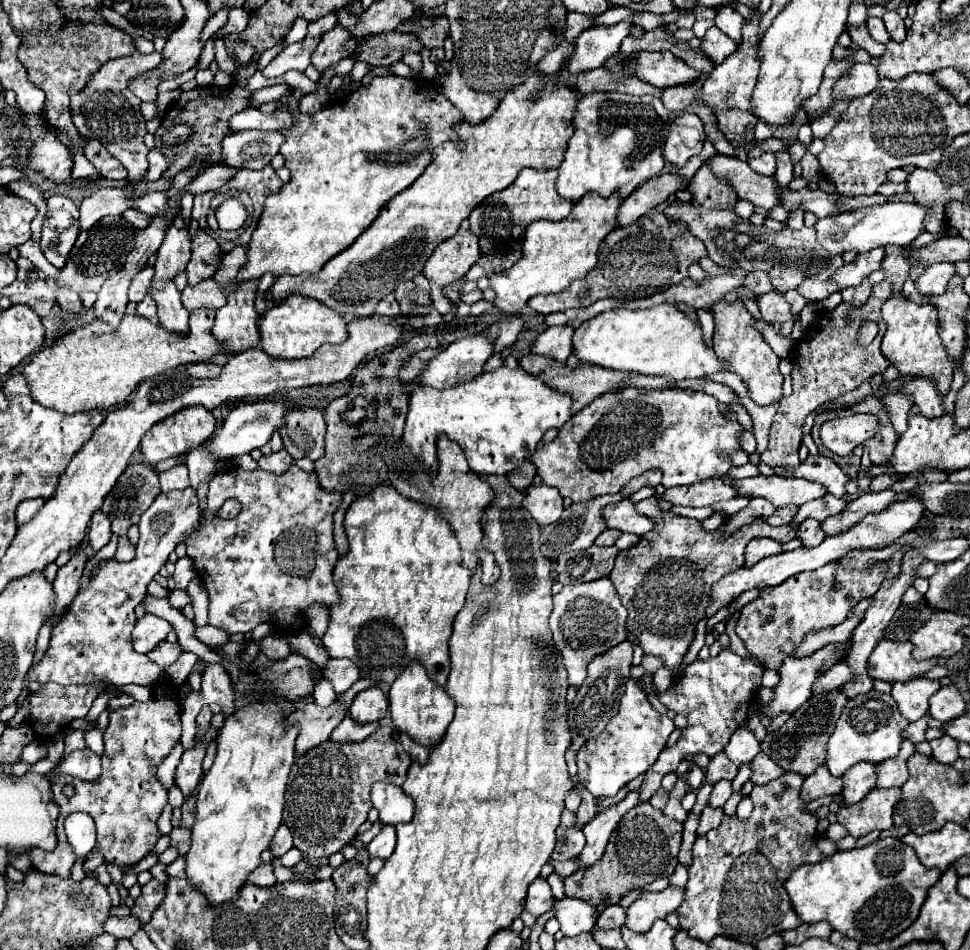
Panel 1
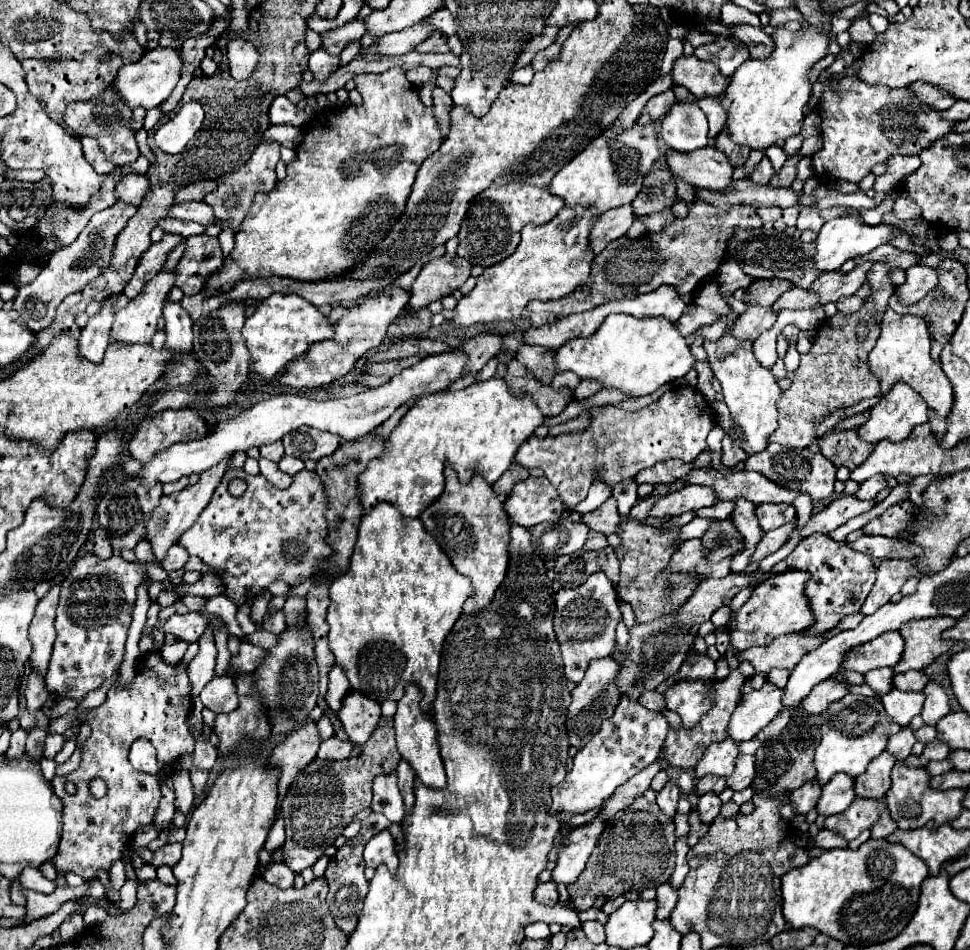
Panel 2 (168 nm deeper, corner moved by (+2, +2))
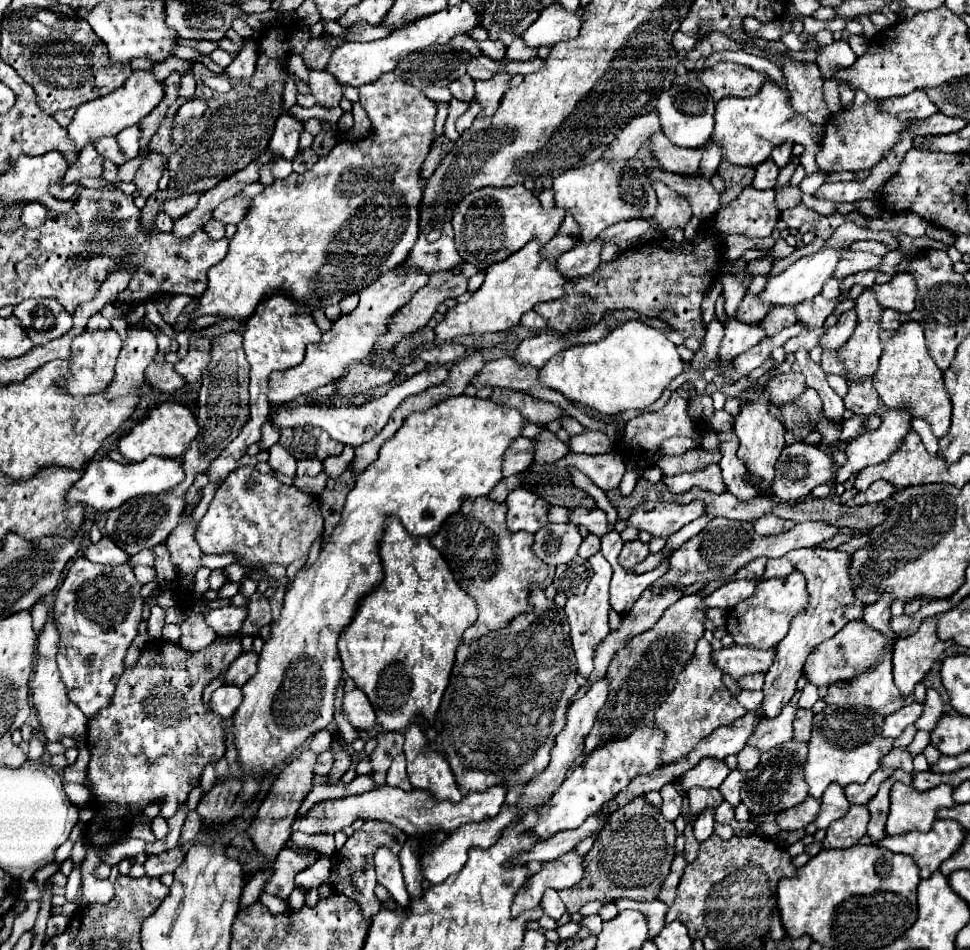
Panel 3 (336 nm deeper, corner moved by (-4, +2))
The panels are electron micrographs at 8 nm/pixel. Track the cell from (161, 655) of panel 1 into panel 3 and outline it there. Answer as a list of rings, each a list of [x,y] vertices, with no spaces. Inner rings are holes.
[[[188,613],[180,629],[182,629],[182,637],[178,645],[184,647],[188,653],[196,653],[208,647],[216,639],[216,633],[204,623],[204,617],[200,613]]]

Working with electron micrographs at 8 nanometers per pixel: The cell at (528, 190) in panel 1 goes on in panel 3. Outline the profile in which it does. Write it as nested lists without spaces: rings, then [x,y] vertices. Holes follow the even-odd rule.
[[[524,185],[514,187],[482,187],[466,195],[454,211],[452,227],[454,227],[454,241],[460,257],[466,263],[476,265],[478,269],[486,269],[486,265],[504,261],[508,255],[522,249],[532,237],[538,237],[542,245],[546,245],[558,231],[560,223],[564,221],[566,211],[560,207],[544,209],[532,191]]]

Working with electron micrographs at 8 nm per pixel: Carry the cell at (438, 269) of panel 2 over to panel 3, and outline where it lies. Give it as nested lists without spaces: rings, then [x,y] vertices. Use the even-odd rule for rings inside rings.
[[[452,269],[432,273],[430,279],[428,279],[428,285],[422,287],[422,289],[410,299],[408,305],[404,305],[402,309],[396,311],[396,315],[392,317],[392,323],[388,325],[388,333],[384,333],[384,337],[380,337],[380,341],[376,343],[374,355],[380,357],[384,351],[390,351],[404,335],[408,335],[408,333],[412,333],[412,331],[418,331],[418,329],[422,329],[422,327],[426,327],[428,321],[432,319],[432,315],[436,313],[436,307],[438,307],[440,303],[444,303],[446,299],[456,299],[458,295],[466,293],[466,285],[468,285],[468,277],[466,277],[464,273],[454,273]]]

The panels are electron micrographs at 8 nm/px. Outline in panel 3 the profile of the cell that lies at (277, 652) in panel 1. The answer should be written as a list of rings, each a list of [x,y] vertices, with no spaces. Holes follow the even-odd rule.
[[[254,651],[242,653],[226,671],[226,683],[242,687],[258,671],[258,655]]]

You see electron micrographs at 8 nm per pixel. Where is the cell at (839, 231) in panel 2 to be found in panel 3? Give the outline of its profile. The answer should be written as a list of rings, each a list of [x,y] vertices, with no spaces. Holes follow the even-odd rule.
[[[824,247],[818,253],[812,253],[808,257],[798,259],[784,273],[780,273],[778,277],[772,277],[766,283],[764,291],[760,293],[760,299],[770,303],[770,305],[796,305],[796,303],[802,303],[806,299],[812,299],[814,295],[818,295],[822,291],[824,283],[832,277],[832,273],[834,273],[834,269],[836,269],[836,265],[840,261],[840,253],[844,253],[844,249],[848,249],[848,247],[842,247],[842,249]]]

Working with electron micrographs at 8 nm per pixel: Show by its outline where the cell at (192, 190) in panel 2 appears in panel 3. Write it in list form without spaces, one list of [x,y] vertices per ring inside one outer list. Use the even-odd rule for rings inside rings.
[[[180,195],[180,197],[176,197],[176,199],[170,199],[170,201],[166,201],[166,203],[164,203],[162,211],[164,211],[166,215],[170,215],[172,219],[178,219],[178,217],[186,215],[188,211],[192,211],[192,209],[196,207],[196,203],[194,203],[194,201],[190,203],[190,197],[194,199],[196,195]]]

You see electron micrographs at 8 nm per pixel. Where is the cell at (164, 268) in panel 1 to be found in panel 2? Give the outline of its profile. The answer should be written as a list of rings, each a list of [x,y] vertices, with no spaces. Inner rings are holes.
[[[158,273],[134,301],[114,315],[110,341],[122,345],[152,343],[162,303],[172,287],[174,273]]]

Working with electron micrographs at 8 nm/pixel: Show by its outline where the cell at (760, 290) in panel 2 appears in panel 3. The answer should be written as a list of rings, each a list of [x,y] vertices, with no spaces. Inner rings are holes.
[[[748,293],[748,295],[742,299],[740,307],[738,307],[736,319],[738,319],[738,321],[762,321],[768,311],[770,311],[768,305],[760,305],[758,295]]]

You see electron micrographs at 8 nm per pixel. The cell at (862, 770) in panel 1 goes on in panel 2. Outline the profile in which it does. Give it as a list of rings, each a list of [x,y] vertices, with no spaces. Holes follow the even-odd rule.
[[[836,773],[828,785],[822,787],[820,801],[816,811],[824,817],[842,813],[854,801],[854,779],[846,777],[846,773]]]

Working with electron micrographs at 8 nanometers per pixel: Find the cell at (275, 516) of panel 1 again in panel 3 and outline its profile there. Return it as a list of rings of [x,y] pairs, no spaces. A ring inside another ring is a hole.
[[[246,465],[246,467],[234,469],[228,475],[228,479],[216,489],[216,495],[214,495],[210,507],[196,529],[196,543],[200,545],[200,549],[206,555],[220,555],[220,553],[236,555],[236,559],[242,567],[264,567],[270,563],[288,567],[292,561],[308,557],[312,543],[322,537],[322,531],[324,531],[324,521],[320,515],[318,497],[304,493],[294,485],[284,485],[276,477],[264,475],[256,467]],[[248,479],[256,481],[256,485],[252,489],[246,487]]]

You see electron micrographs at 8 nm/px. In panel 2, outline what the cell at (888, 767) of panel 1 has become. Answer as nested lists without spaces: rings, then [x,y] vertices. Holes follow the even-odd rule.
[[[886,751],[880,753],[866,769],[866,773],[862,773],[860,777],[854,779],[854,793],[856,797],[864,797],[864,799],[880,799],[886,795],[886,791],[890,789],[890,771],[894,767],[896,759],[890,757]]]

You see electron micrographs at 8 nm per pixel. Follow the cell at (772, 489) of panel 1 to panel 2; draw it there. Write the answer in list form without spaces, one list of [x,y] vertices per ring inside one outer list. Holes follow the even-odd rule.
[[[714,467],[706,469],[692,469],[690,475],[684,477],[690,485],[704,485],[714,489],[718,499],[734,499],[734,497],[746,497],[754,505],[762,503],[792,503],[798,493],[790,493],[788,489],[782,489],[780,485],[774,485],[770,479],[766,479],[762,473],[756,471],[736,471],[730,475],[722,475]]]

